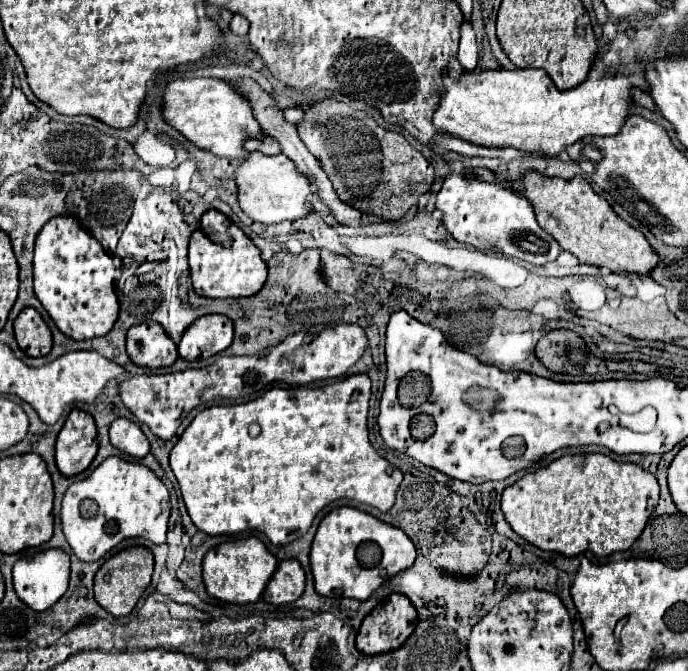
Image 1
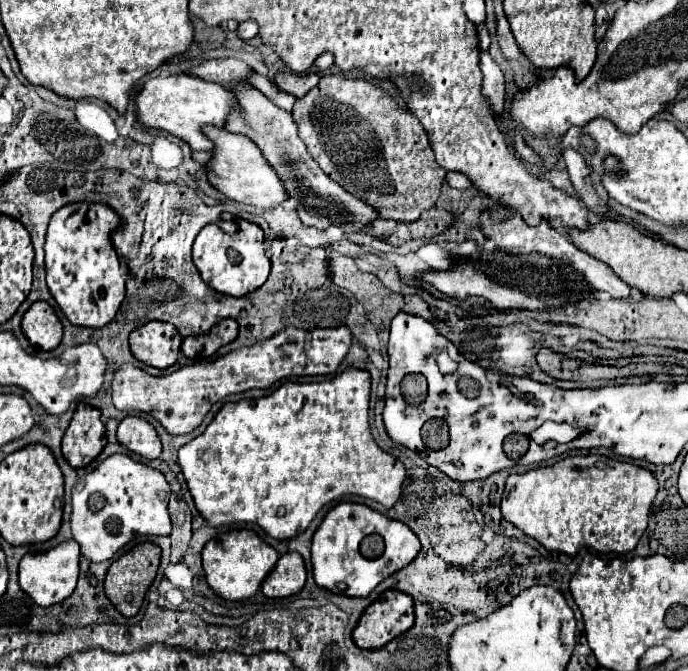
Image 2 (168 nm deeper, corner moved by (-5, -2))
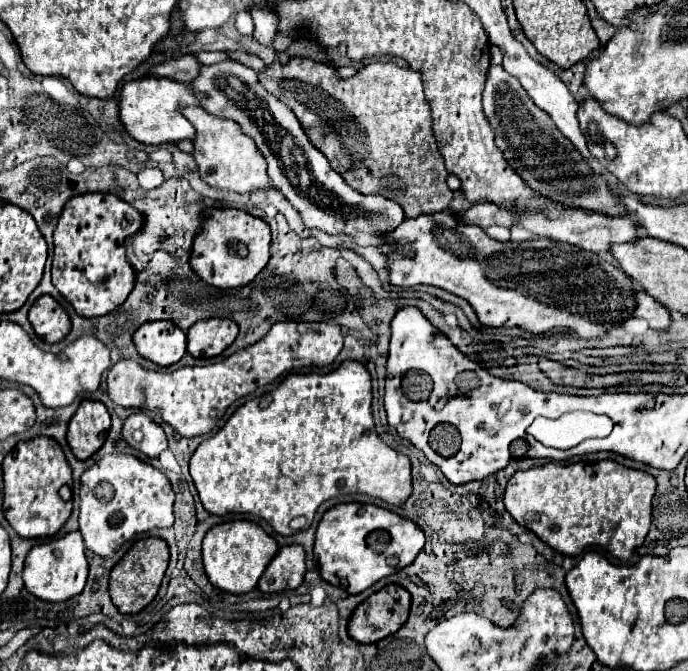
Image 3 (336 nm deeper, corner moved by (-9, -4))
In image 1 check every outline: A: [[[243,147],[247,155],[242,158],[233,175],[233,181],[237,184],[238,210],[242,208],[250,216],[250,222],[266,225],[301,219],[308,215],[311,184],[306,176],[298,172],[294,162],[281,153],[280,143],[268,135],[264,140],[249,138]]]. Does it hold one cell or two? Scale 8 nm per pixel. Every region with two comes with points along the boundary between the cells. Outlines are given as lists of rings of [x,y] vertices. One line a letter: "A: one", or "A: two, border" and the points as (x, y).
A: two, border (247, 153), (252, 150), (261, 151), (267, 155), (280, 153)

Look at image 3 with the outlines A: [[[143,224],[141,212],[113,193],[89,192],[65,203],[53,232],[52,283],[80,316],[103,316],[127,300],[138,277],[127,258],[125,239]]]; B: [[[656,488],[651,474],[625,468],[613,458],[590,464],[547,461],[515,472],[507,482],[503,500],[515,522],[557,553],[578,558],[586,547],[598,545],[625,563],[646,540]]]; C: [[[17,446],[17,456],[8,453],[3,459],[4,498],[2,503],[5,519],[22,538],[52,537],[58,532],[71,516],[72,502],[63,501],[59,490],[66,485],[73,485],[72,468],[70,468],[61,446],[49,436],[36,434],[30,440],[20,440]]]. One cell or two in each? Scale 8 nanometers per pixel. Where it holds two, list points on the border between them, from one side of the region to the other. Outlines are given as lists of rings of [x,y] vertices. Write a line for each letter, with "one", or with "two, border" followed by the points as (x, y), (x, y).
A: one
B: one
C: one

